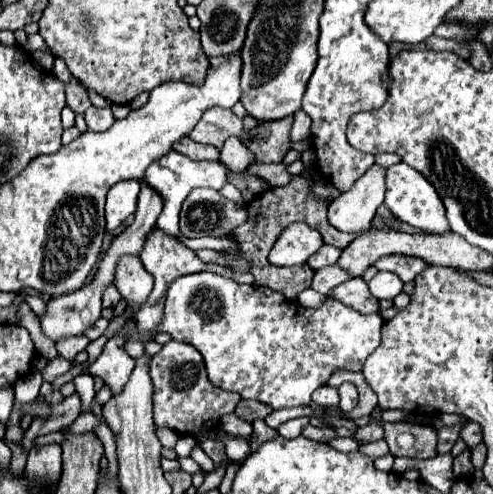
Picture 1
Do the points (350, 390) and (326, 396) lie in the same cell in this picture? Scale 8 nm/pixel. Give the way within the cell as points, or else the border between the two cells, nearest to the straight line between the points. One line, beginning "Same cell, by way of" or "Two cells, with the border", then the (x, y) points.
Two cells, with the border (338, 388), (340, 397), (339, 406)

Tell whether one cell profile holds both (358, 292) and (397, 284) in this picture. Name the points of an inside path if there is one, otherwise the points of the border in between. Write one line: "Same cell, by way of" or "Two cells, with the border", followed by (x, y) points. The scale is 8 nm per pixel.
Two cells, with the border (368, 282), (368, 286), (371, 290), (372, 296), (376, 297), (380, 301)

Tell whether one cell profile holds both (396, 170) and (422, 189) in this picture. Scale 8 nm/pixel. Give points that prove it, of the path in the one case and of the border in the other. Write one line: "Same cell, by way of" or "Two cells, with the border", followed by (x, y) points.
Same cell, by way of (418, 183)

